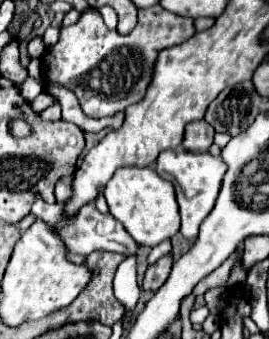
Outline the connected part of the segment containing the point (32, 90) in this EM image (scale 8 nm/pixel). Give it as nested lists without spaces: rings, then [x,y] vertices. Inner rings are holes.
[[[28,75],[28,77],[20,83],[20,93],[22,93],[22,97],[24,97],[26,101],[32,101],[38,93],[42,93],[42,85],[36,83],[34,77]]]

